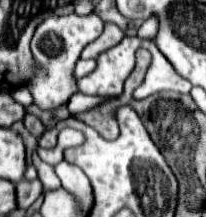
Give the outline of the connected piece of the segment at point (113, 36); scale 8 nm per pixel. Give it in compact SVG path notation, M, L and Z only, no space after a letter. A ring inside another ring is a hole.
M106 23L106 29L104 29L104 35L100 35L96 41L92 41L92 45L88 45L82 53L84 59L94 59L96 55L100 55L100 51L106 51L108 47L114 47L116 43L120 43L120 39L124 37L124 31L118 29L116 25L112 23Z

